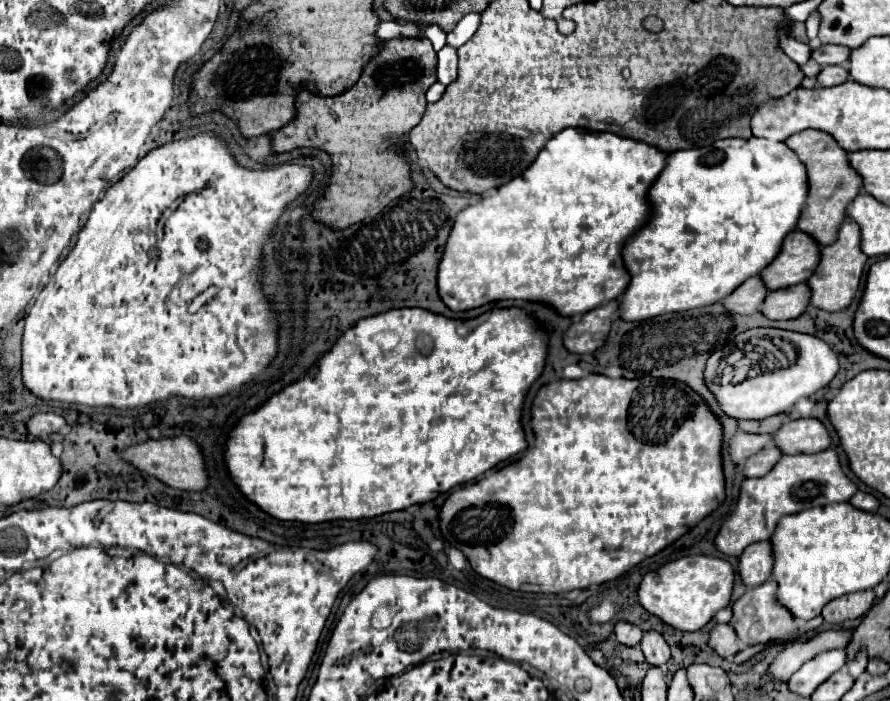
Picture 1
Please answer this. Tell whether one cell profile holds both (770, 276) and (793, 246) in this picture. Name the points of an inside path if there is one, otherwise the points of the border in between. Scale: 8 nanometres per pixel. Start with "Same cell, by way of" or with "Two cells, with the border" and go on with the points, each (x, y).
Same cell, by way of (802, 256)

